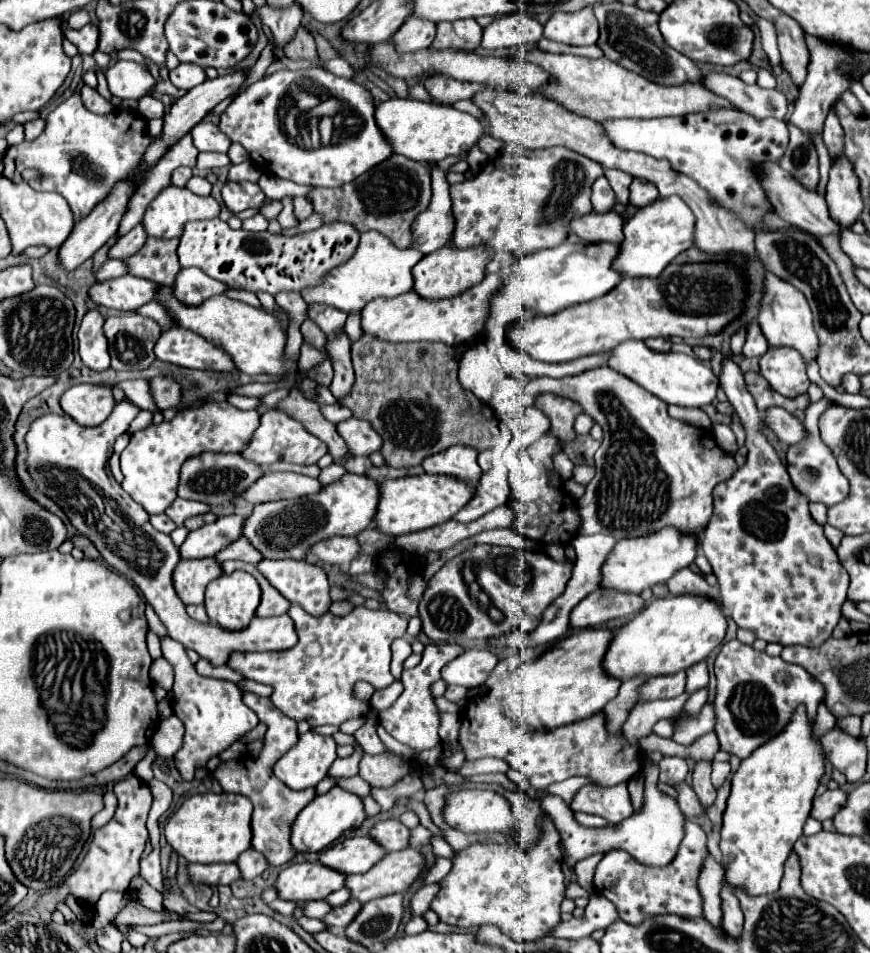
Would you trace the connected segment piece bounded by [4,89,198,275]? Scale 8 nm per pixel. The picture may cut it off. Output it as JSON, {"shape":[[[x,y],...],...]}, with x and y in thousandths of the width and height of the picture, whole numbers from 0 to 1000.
{"shape":[[[87,93],[78,106],[55,119],[53,135],[46,144],[9,154],[9,158],[5,161],[5,186],[14,188],[14,192],[25,192],[28,177],[44,177],[51,186],[46,190],[34,190],[34,196],[41,200],[67,200],[83,217],[87,234],[94,232],[113,213],[117,213],[136,190],[154,188],[154,200],[147,209],[143,232],[138,232],[136,244],[108,268],[106,289],[110,289],[115,280],[124,274],[124,259],[129,259],[129,255],[133,255],[138,247],[163,234],[166,221],[172,211],[182,205],[184,198],[198,192],[198,179],[207,173],[225,173],[228,156],[223,154],[221,144],[211,142],[211,146],[207,146],[207,150],[202,150],[202,154],[198,154],[198,158],[193,158],[189,167],[182,167],[182,171],[177,171],[175,175],[163,177],[166,158],[170,156],[170,150],[175,150],[175,146],[179,144],[170,140],[168,125],[156,114],[131,114],[124,121],[110,121],[97,112],[92,104],[92,93]]]}

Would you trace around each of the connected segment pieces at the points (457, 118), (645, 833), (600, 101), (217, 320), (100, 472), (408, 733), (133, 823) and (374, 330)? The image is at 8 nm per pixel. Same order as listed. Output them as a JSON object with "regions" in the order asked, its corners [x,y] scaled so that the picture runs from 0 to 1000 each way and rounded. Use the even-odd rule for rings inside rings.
{"regions":[[[[451,102],[432,112],[432,129],[444,144],[453,161],[460,161],[476,169],[503,171],[515,163],[536,163],[538,156],[554,144],[556,133],[538,119],[529,119],[522,112],[485,108],[478,104]]],[[[754,802],[740,807],[740,845],[724,855],[724,859],[715,859],[710,866],[699,866],[699,868],[671,868],[660,861],[660,853],[651,845],[651,841],[641,834],[623,834],[618,836],[618,843],[625,853],[637,861],[639,870],[644,872],[646,885],[653,895],[651,908],[660,908],[667,901],[674,901],[683,895],[699,895],[703,891],[715,891],[724,895],[731,903],[747,908],[747,910],[763,910],[772,906],[777,899],[777,893],[786,880],[786,868],[789,868],[789,857],[779,847],[779,841],[770,834],[766,834],[761,828],[756,828],[757,805]]],[[[614,54],[611,60],[607,60],[607,64],[639,79],[639,87],[634,87],[634,91],[630,91],[630,100],[625,100],[628,104],[634,104],[648,110],[653,116],[678,123],[683,127],[713,125],[713,123],[747,125],[747,123],[766,123],[766,121],[791,121],[800,116],[811,116],[816,112],[839,110],[837,106],[828,104],[805,87],[789,87],[782,91],[759,91],[731,79],[729,75],[713,70],[708,64],[701,64],[697,60],[676,62],[676,60],[664,60],[655,56],[637,58],[625,54]]],[[[184,299],[179,303],[177,316],[184,318],[186,322],[191,322],[191,326],[198,331],[198,335],[205,343],[221,345],[223,349],[232,352],[241,360],[248,360],[251,364],[255,364],[267,375],[274,389],[278,389],[283,393],[308,391],[308,393],[322,396],[322,393],[340,387],[340,381],[324,377],[324,368],[329,362],[329,349],[324,347],[317,333],[308,331],[303,324],[294,324],[283,318],[255,312],[255,310],[246,310],[241,314],[232,316],[230,320],[218,322],[218,320],[207,318],[198,305],[200,303],[195,299]]],[[[143,417],[131,427],[129,435],[113,448],[94,448],[78,435],[64,433],[39,440],[30,454],[30,492],[37,498],[41,513],[67,526],[87,557],[110,572],[129,597],[140,601],[166,622],[166,629],[177,637],[193,666],[214,681],[223,681],[230,689],[251,698],[257,696],[267,683],[322,683],[338,679],[340,662],[331,645],[292,647],[280,662],[253,662],[248,654],[230,654],[214,643],[214,637],[198,614],[198,599],[207,589],[205,574],[198,570],[195,561],[189,561],[172,551],[166,532],[143,519],[138,507],[131,505],[124,492],[131,463],[147,452],[159,431],[161,429]]],[[[494,675],[490,677],[487,685],[485,685],[485,694],[476,700],[476,702],[467,702],[462,706],[462,717],[464,717],[464,727],[460,729],[460,733],[455,733],[455,738],[434,750],[437,761],[460,780],[485,788],[485,786],[497,786],[506,780],[506,771],[503,771],[503,763],[506,763],[506,754],[503,754],[503,742],[497,736],[497,727],[494,727],[494,719],[499,715],[506,712],[506,704],[510,698],[515,698],[517,694],[522,694],[531,683],[536,683],[536,679],[526,677],[526,675]]],[[[147,813],[145,817],[136,820],[131,824],[131,832],[136,836],[136,847],[133,847],[129,861],[108,874],[108,878],[103,882],[103,891],[101,891],[94,908],[90,912],[85,912],[69,931],[62,931],[55,937],[51,937],[48,943],[44,945],[44,950],[53,952],[55,956],[62,956],[64,948],[74,945],[74,941],[78,937],[87,939],[90,948],[108,950],[113,945],[113,941],[124,933],[147,935],[152,920],[159,916],[159,903],[166,893],[166,885],[170,880],[168,859],[170,859],[170,851],[175,845],[175,832],[172,832],[172,826],[156,813]]],[[[559,289],[554,297],[540,301],[531,310],[520,314],[483,314],[476,305],[457,310],[453,314],[428,314],[416,324],[416,345],[437,358],[448,360],[471,360],[471,358],[506,358],[515,362],[540,362],[554,347],[554,341],[561,333],[561,314],[575,301],[572,289]]]]}

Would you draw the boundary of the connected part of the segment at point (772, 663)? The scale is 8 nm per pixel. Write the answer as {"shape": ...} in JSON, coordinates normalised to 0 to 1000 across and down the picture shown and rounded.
{"shape":[[[848,671],[830,677],[821,696],[821,708],[825,717],[818,742],[823,748],[823,771],[828,786],[851,796],[860,794],[869,784],[894,771],[915,740],[924,738],[929,752],[936,752],[940,738],[947,733],[945,717],[933,712],[924,700],[908,698],[899,689],[885,689]]]}

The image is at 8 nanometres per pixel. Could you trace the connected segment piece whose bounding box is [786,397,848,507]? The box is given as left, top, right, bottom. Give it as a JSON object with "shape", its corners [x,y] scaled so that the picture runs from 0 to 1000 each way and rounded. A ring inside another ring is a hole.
{"shape":[[[945,417],[943,421],[933,423],[933,427],[929,427],[926,431],[926,440],[924,446],[929,450],[929,461],[924,461],[917,467],[910,467],[903,475],[903,492],[908,496],[910,509],[915,509],[917,515],[922,515],[922,519],[931,526],[931,528],[947,528],[949,532],[956,532],[966,526],[972,524],[975,519],[975,503],[968,498],[968,494],[963,492],[963,486],[956,477],[956,473],[945,465],[943,454],[940,454],[940,435],[956,425],[956,421],[949,421],[949,417]]]}

